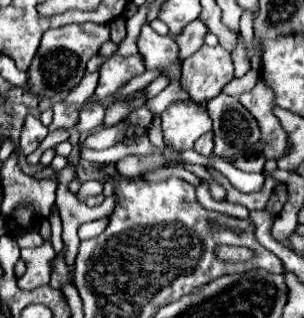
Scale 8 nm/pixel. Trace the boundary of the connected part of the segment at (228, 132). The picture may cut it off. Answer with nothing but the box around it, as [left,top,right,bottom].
[208,93,260,157]

